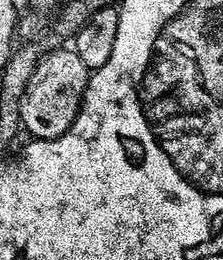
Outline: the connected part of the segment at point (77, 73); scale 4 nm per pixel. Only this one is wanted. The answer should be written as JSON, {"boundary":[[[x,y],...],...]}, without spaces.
{"boundary":[[[73,48],[53,50],[42,58],[27,81],[21,108],[21,125],[34,139],[58,138],[71,128],[81,110],[90,73]]]}

